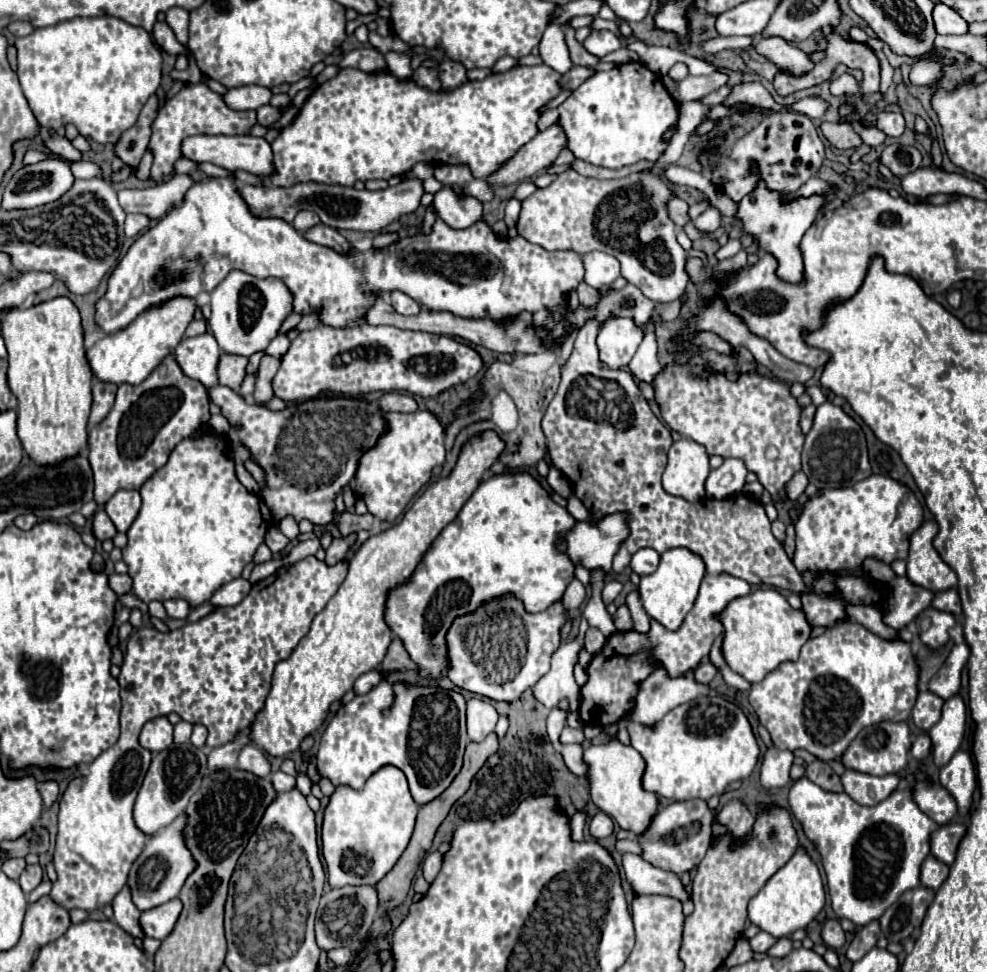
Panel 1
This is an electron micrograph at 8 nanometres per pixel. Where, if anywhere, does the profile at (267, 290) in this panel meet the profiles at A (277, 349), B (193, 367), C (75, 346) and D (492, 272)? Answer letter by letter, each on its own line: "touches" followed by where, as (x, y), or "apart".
A: touches (270, 342)
B: touches (215, 341)
C: apart
D: touches (259, 277)

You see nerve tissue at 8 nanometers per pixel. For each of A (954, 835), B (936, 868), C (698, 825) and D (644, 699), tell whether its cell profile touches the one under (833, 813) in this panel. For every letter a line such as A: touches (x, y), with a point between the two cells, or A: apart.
A: touches (930, 839)
B: touches (921, 867)
C: apart
D: apart

